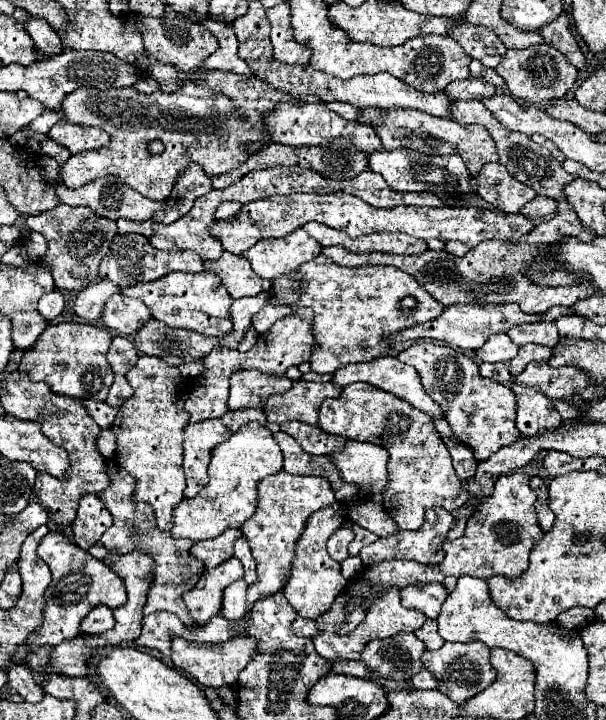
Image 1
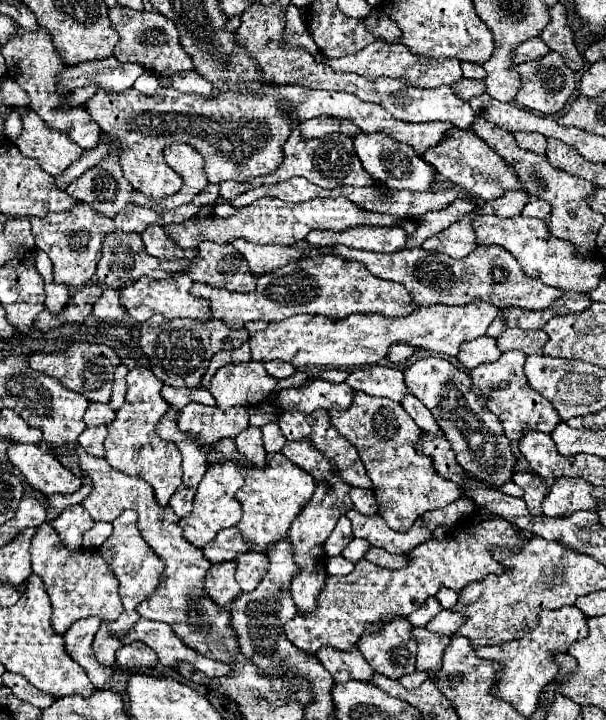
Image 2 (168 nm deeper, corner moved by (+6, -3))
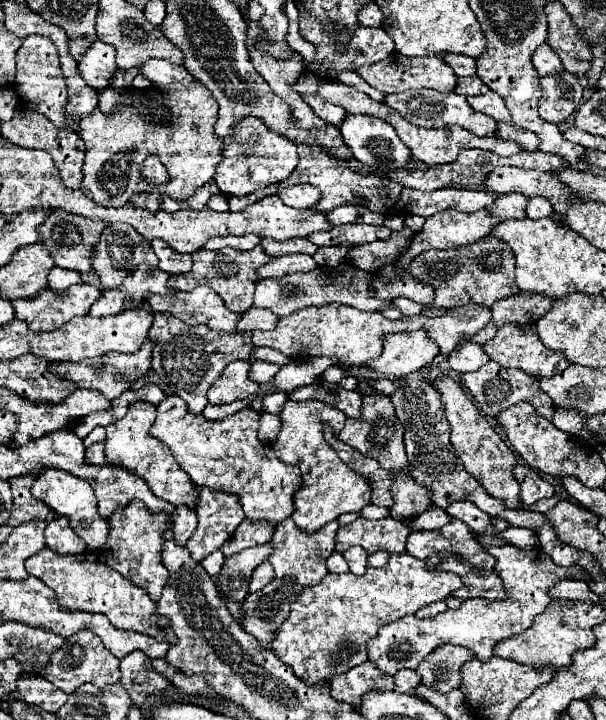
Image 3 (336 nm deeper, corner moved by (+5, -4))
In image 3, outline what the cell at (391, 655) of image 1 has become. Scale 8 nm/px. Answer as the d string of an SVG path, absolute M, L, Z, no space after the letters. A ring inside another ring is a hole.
M513 545L501 547L483 547L489 555L496 559L495 571L503 581L507 597L503 601L487 601L487 599L467 599L457 609L447 609L433 619L417 619L415 615L407 615L393 623L387 623L379 629L377 637L367 643L369 659L387 675L395 675L399 669L417 669L417 665L439 645L463 645L471 649L477 659L489 661L493 657L495 643L509 639L531 627L535 615L543 613L551 601L549 589L563 579L587 581L587 573L579 567L559 567L541 553L541 549L517 549Z

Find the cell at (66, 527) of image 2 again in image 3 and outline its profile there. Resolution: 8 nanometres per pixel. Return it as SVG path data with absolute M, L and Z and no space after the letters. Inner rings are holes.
M57 517L57 519L49 521L49 525L45 529L45 539L47 539L47 547L51 547L57 553L75 555L75 553L85 551L83 539L69 525L67 517Z

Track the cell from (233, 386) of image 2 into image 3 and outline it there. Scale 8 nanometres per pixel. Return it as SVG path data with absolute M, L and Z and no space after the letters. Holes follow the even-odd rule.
M231 361L211 385L207 393L209 403L223 405L223 403L233 403L237 399L259 395L261 385L247 379L249 369L251 369L251 361Z

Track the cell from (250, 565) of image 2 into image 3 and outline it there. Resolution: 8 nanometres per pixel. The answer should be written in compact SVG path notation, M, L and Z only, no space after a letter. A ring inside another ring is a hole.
M263 561L263 565L259 565L259 569L255 569L255 573L251 575L251 581L249 581L249 591L259 591L263 589L269 581L273 579L273 567L269 561Z

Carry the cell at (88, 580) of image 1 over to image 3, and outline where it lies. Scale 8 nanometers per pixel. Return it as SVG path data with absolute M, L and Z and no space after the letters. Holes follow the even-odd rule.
M43 547L39 553L35 553L35 557L29 557L25 561L25 567L31 575L39 577L55 591L61 609L103 613L117 629L139 631L139 633L153 635L159 641L175 643L175 635L169 629L167 619L155 613L155 603L149 599L149 595L143 593L143 589L139 589L137 585L131 585L131 581L127 581L119 571L111 569L105 563L103 553L85 551L81 555L61 555L61 553L55 553L53 549Z

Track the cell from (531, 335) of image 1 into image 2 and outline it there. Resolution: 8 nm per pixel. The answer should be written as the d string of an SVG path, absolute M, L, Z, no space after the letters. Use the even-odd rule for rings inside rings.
M508 328L496 338L496 344L498 344L500 352L520 350L526 356L530 356L530 354L542 354L542 348L544 348L546 340L548 340L548 336L542 330Z

